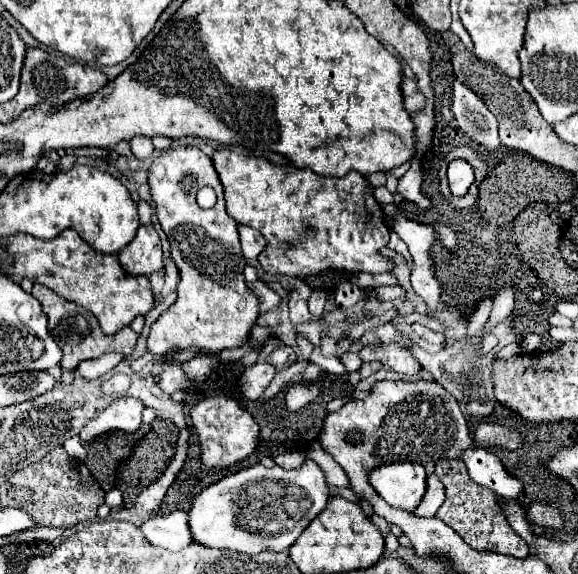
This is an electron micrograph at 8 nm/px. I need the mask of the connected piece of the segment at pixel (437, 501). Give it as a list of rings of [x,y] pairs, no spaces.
[[[432,474],[428,476],[426,480],[426,494],[422,498],[422,502],[412,510],[414,516],[426,516],[426,518],[432,518],[436,514],[436,510],[442,506],[444,502],[444,484]]]

